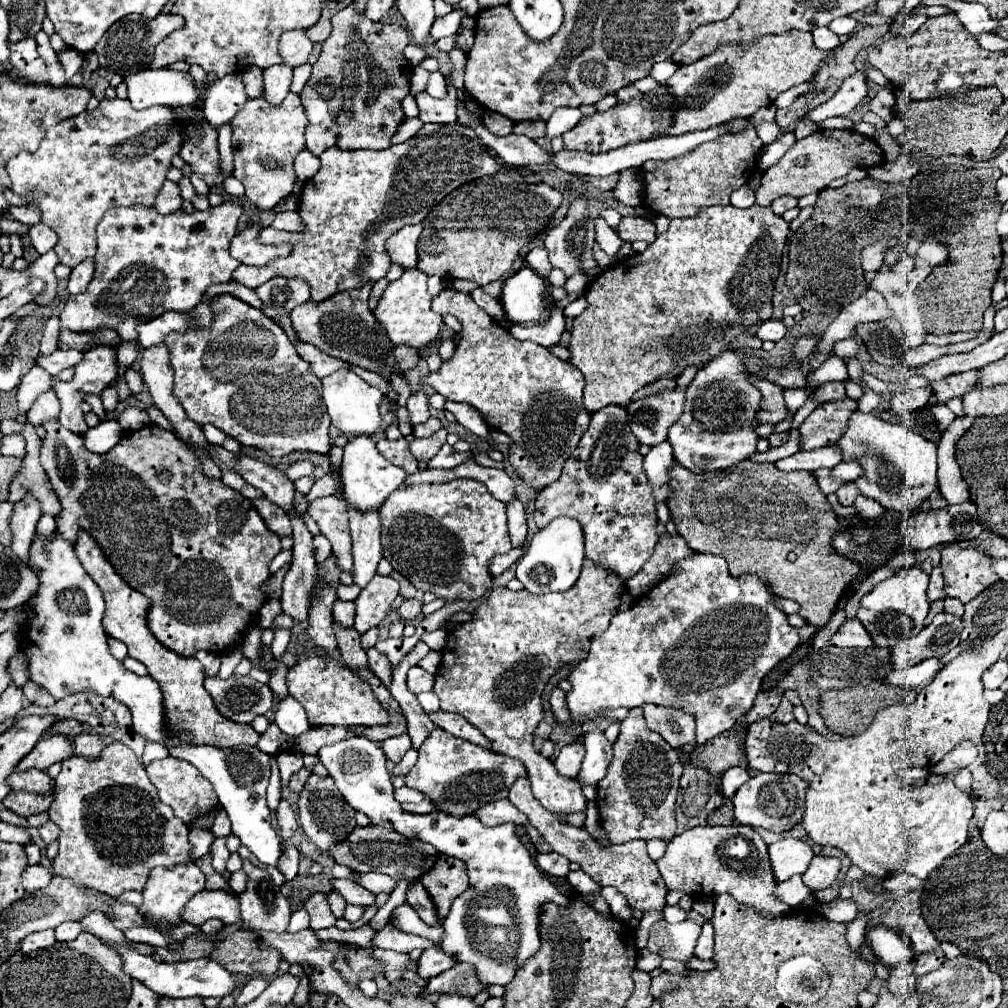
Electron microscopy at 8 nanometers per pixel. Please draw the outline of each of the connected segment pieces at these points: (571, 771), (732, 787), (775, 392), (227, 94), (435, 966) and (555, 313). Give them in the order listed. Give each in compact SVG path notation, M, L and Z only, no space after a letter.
M571 743L571 745L565 745L559 751L559 755L555 757L553 765L555 765L555 769L557 769L559 775L575 779L577 773L579 773L579 769L581 769L583 755L585 755L585 747L581 743Z
M733 767L733 769L725 771L723 773L723 781L721 781L723 795L727 795L731 799L747 779L749 779L749 773L743 767Z
M745 373L745 375L761 391L761 411L757 411L757 423L759 425L777 425L783 419L787 419L789 409L783 399L783 387L769 383L767 379L761 379L753 373Z
M239 73L225 75L223 79L217 79L203 101L203 115L207 121L219 129L223 123L229 123L233 115L245 105L247 95Z
M431 947L427 951L423 951L421 959L419 959L419 975L423 979L431 979L443 971L447 971L449 967L455 965L455 959L453 955L437 949L437 947Z
M551 295L547 297L547 300L549 317L543 323L535 323L535 325L513 325L509 331L515 339L533 341L541 347L553 347L559 343L561 333L565 331L565 315L557 307L555 299Z

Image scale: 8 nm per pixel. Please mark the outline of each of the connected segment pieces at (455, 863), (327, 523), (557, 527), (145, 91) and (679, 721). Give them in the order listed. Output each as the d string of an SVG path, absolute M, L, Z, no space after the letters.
M439 857L437 865L421 877L421 883L435 903L437 919L443 921L449 913L453 899L463 895L469 887L465 863L461 863L459 859Z
M329 495L319 497L309 505L309 515L317 521L321 533L331 541L333 555L337 559L337 567L341 567L343 573L353 571L351 563L351 535L347 509L343 505L343 499Z
M557 517L533 535L525 555L517 561L517 579L531 593L561 593L577 583L583 559L585 535L581 525L573 517Z
M145 69L125 79L127 99L135 109L153 105L191 105L197 101L193 81L183 71Z
M645 705L643 711L647 727L659 733L671 747L679 749L695 743L695 715L659 705Z

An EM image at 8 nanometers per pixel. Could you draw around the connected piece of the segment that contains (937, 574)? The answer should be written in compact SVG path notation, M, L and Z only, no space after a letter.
M935 567L931 573L931 583L929 583L929 601L937 601L937 599L945 599L945 589L943 589L943 575L941 575L941 567Z

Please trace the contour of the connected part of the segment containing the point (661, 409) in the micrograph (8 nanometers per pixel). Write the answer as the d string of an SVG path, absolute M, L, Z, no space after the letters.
M675 387L673 391L659 391L633 401L629 409L629 425L639 443L657 445L667 439L669 427L681 417L687 387Z

